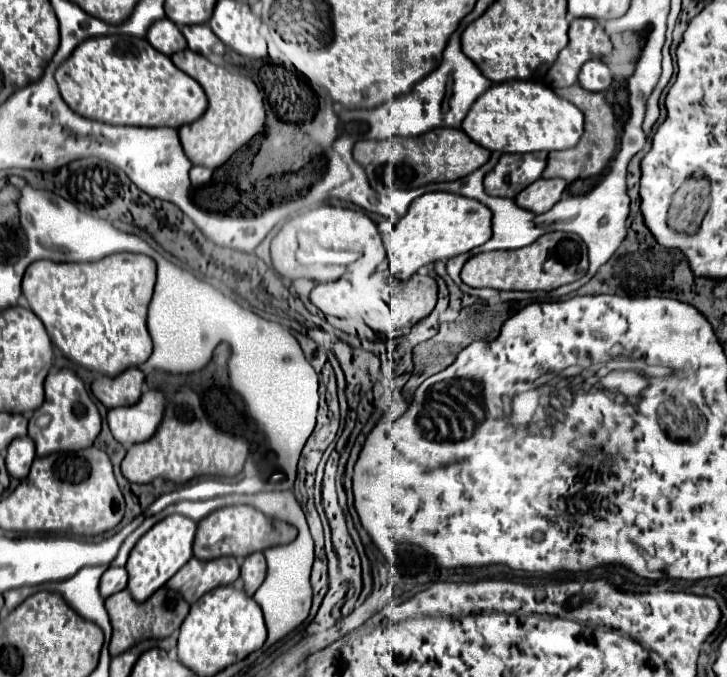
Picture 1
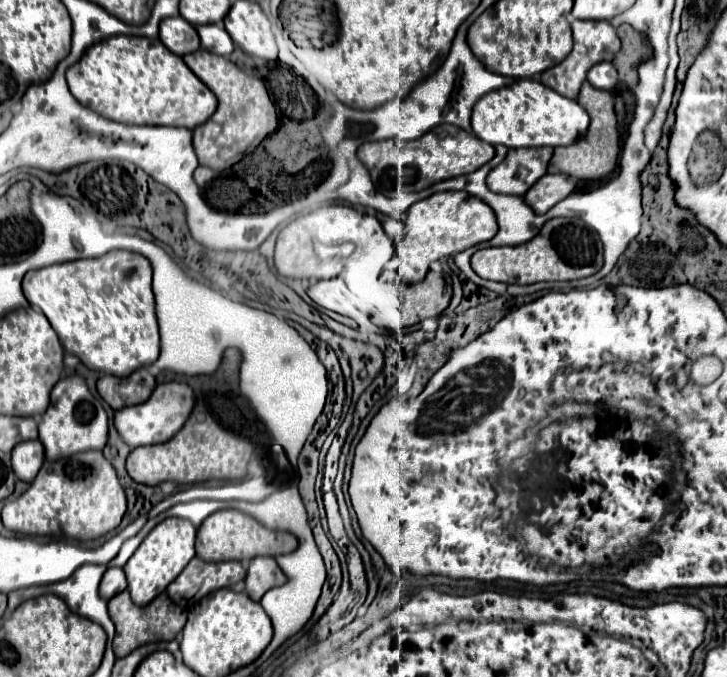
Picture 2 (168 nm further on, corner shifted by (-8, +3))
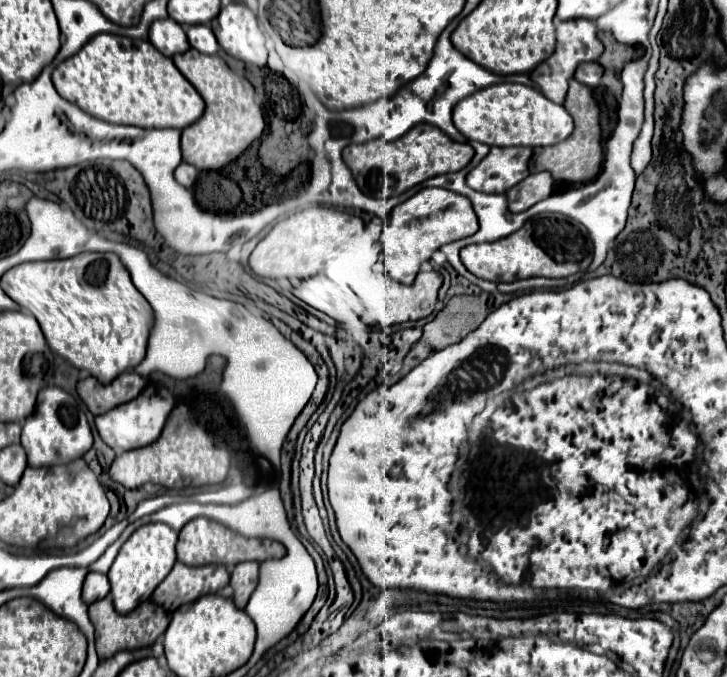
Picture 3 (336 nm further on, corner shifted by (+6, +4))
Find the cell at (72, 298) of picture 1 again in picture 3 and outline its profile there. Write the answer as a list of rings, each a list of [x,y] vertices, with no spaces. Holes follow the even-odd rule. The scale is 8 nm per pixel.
[[[83,252],[69,260],[49,260],[49,262],[25,262],[9,268],[1,278],[1,288],[9,298],[13,298],[23,310],[31,312],[49,344],[49,348],[61,358],[69,360],[75,368],[87,370],[101,384],[113,382],[117,374],[135,368],[147,352],[147,338],[153,328],[153,308],[133,286],[129,272],[121,260],[111,254]]]

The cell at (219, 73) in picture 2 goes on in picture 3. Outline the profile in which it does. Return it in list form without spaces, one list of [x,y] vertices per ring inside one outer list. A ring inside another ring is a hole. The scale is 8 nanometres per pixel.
[[[191,48],[185,54],[175,54],[173,62],[207,104],[205,114],[181,132],[183,162],[199,170],[219,170],[237,160],[265,130],[265,118],[255,100],[255,90],[247,78],[237,76],[217,54],[205,56]]]

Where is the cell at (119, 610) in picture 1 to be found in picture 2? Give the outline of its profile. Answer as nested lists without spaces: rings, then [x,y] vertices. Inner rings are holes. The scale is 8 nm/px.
[[[121,591],[119,595],[115,595],[109,601],[109,615],[117,627],[117,635],[113,639],[113,651],[117,657],[125,657],[129,655],[133,649],[151,643],[151,641],[171,641],[175,639],[175,635],[183,629],[185,621],[187,621],[187,613],[177,607],[165,593],[159,595],[155,601],[151,601],[145,607],[139,607],[131,601],[129,591]]]

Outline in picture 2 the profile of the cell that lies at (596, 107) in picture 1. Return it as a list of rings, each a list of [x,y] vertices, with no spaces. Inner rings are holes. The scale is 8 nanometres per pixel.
[[[585,81],[577,95],[577,103],[591,117],[589,131],[583,139],[575,141],[573,145],[555,147],[553,159],[549,163],[549,173],[565,173],[575,179],[607,177],[617,167],[617,159],[619,159],[619,133],[617,133],[617,119],[615,119],[615,111],[613,111],[613,95],[609,91],[595,89]]]

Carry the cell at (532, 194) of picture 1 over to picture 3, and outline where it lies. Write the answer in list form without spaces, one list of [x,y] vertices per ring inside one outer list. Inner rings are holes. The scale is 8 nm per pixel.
[[[537,172],[529,174],[523,182],[513,186],[507,192],[509,198],[509,210],[511,212],[523,212],[531,208],[533,204],[541,202],[553,192],[553,178],[549,172]]]

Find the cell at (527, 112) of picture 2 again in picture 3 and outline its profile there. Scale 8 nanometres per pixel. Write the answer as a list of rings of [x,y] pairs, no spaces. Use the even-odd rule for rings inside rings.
[[[493,84],[483,90],[477,90],[469,98],[463,98],[455,108],[453,108],[453,122],[457,130],[467,138],[467,140],[477,140],[487,146],[553,146],[557,142],[563,142],[571,132],[573,132],[573,118],[569,112],[561,106],[545,98],[539,90],[525,86],[525,84]]]

